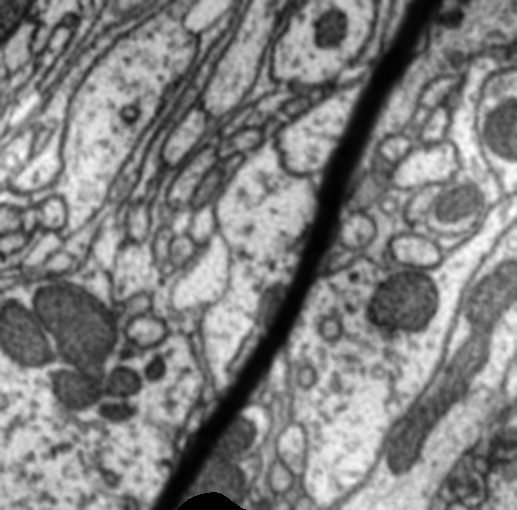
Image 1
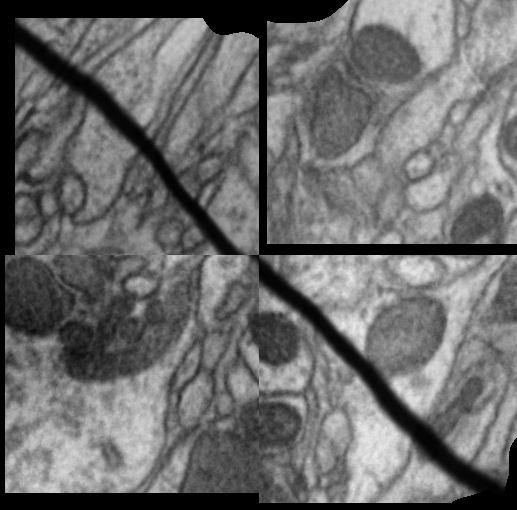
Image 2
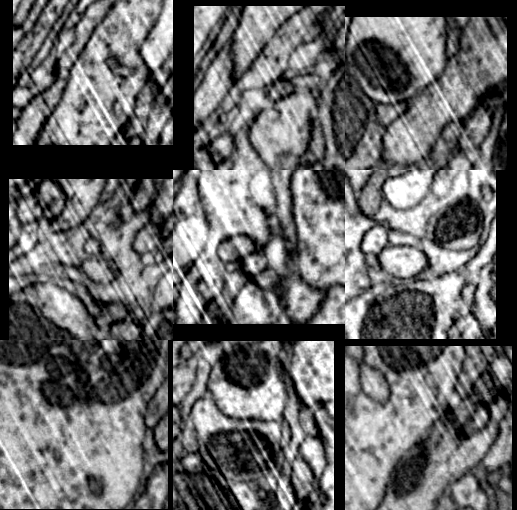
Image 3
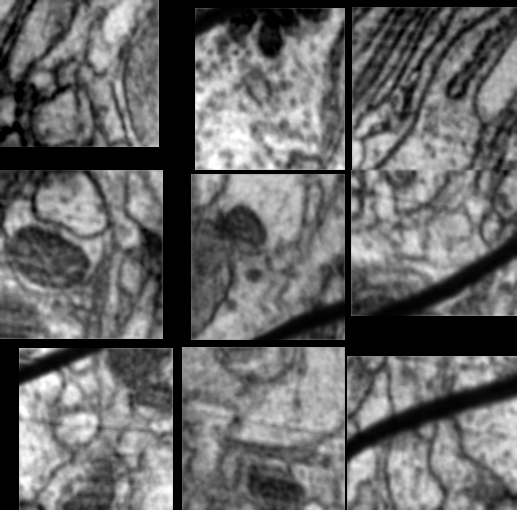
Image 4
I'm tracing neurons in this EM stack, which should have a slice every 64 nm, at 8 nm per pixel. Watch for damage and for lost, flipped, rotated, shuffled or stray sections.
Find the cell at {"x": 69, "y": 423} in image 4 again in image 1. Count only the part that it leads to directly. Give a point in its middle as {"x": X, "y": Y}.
{"x": 411, "y": 249}

